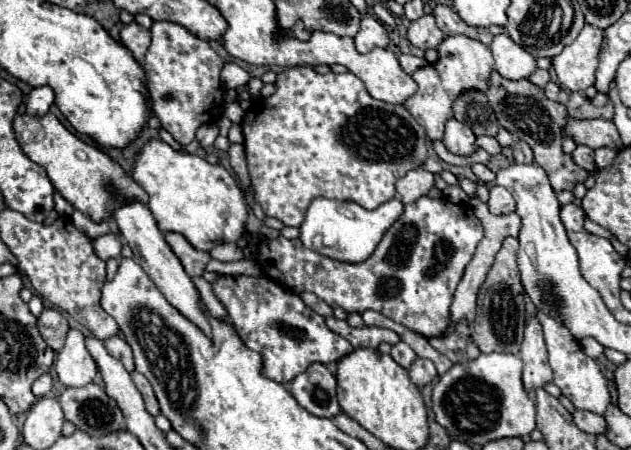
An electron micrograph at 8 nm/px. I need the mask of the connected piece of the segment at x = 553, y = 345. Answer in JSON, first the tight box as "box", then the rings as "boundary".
{"box":[538,312,610,414],"boundary":[[[538,312],[538,320],[544,328],[544,338],[546,338],[548,354],[550,354],[550,366],[554,370],[554,382],[558,384],[562,394],[568,396],[578,410],[604,414],[608,404],[610,404],[610,392],[608,392],[608,386],[606,386],[606,378],[600,372],[600,366],[596,364],[596,360],[588,358],[582,352],[580,344],[568,334],[568,330],[560,322],[556,322],[554,318],[544,316],[540,312]]]}

